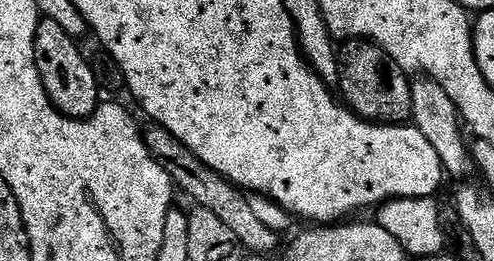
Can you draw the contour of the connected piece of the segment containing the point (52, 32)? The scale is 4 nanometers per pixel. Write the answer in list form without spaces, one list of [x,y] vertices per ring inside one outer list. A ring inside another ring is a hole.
[[[41,18],[34,37],[34,57],[50,101],[72,119],[88,119],[102,102],[102,88],[86,61],[81,44],[58,21]]]

